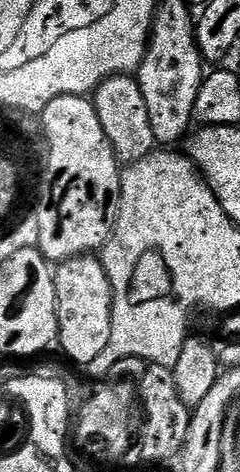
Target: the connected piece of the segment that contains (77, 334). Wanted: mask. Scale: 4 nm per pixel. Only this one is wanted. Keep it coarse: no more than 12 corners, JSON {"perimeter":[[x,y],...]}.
{"perimeter":[[101,258],[57,264],[58,343],[88,365],[112,337]]}

